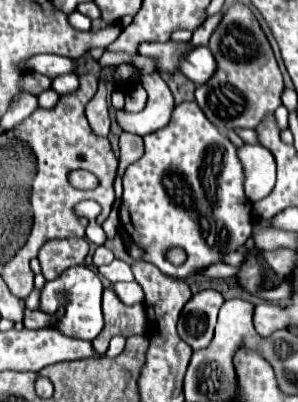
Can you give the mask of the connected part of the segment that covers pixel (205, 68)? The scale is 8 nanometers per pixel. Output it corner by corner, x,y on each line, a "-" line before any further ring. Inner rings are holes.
195,47
187,51
179,61
179,73
183,73
195,85
203,85
215,73
215,59
207,47

